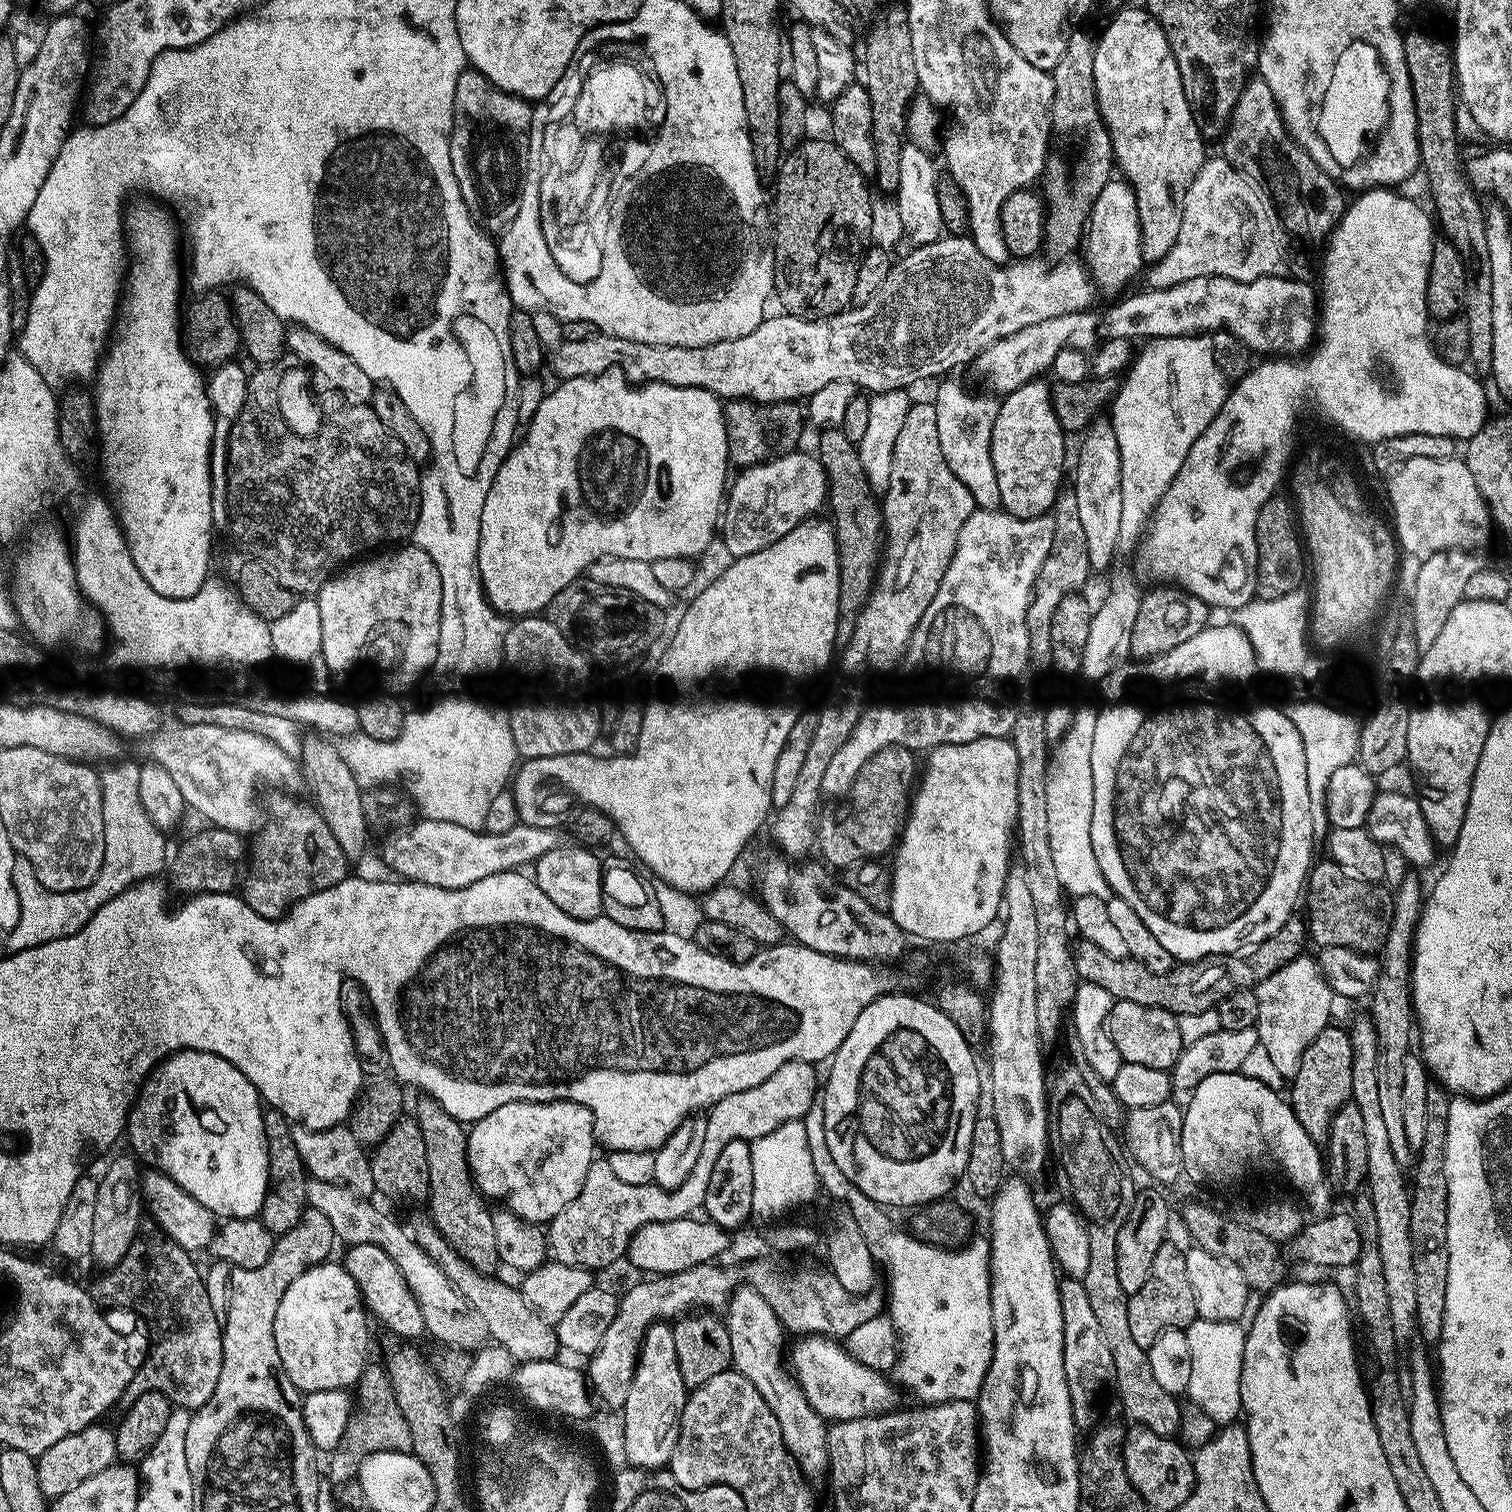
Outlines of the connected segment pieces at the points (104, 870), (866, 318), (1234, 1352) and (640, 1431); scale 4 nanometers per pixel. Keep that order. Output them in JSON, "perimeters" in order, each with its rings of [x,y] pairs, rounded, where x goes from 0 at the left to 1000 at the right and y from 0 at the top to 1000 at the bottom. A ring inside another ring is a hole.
{"perimeters":[[[[82,508],[66,511],[66,519],[69,523],[69,569],[65,581],[62,581],[60,586],[51,590],[34,590],[24,579],[21,570],[15,567],[11,568],[8,580],[13,604],[9,615],[5,619],[6,630],[28,626],[54,615],[54,612],[57,612],[57,610],[60,610],[60,607],[62,607],[64,602],[73,597],[73,594],[95,582],[105,580],[108,574],[109,576],[112,562],[111,563],[108,559],[109,551],[102,546],[102,544],[99,544],[99,538],[97,538],[97,533],[94,533],[94,528],[91,525],[92,514],[92,510],[84,511]]],[[[622,155],[622,158],[614,161],[604,163],[603,165],[604,167],[599,167],[595,173],[593,171],[591,174],[589,179],[586,181],[585,186],[581,189],[579,193],[575,196],[573,200],[562,202],[558,206],[554,206],[551,209],[545,210],[543,212],[532,212],[530,210],[521,208],[515,208],[516,209],[509,208],[499,218],[496,218],[496,221],[493,221],[491,224],[478,225],[478,226],[472,226],[467,229],[459,229],[458,230],[419,226],[419,225],[412,225],[411,222],[403,222],[401,221],[392,221],[394,222],[389,222],[387,225],[377,225],[376,224],[372,227],[368,228],[368,230],[364,231],[364,243],[365,241],[365,243],[368,246],[368,249],[370,251],[385,250],[386,249],[398,249],[407,245],[413,251],[421,255],[424,254],[440,254],[440,255],[448,255],[449,257],[464,257],[464,258],[470,258],[473,262],[477,263],[500,265],[502,267],[514,267],[517,265],[526,266],[530,263],[538,262],[539,259],[544,258],[544,255],[546,255],[549,253],[562,253],[565,254],[567,257],[573,258],[577,261],[580,259],[591,259],[600,257],[601,256],[600,254],[606,254],[608,251],[614,251],[616,249],[622,250],[625,247],[632,247],[630,245],[634,241],[642,241],[645,239],[646,235],[652,231],[656,227],[665,224],[666,222],[671,221],[678,218],[679,216],[683,216],[685,213],[690,213],[693,210],[700,210],[702,208],[719,206],[724,202],[722,200],[725,198],[726,191],[716,171],[701,171],[698,173],[699,175],[692,175],[692,173],[688,172],[688,171],[672,171],[665,175],[659,175],[655,171],[652,171],[652,168],[649,168],[647,165],[647,163],[644,163],[644,160],[640,155],[627,155]]],[[[791,871],[784,881],[788,899],[785,924],[805,942],[818,940],[822,933],[820,914],[825,879],[819,874]]],[[[435,874],[426,880],[421,907],[418,909],[417,919],[411,932],[413,936],[412,965],[419,971],[437,972],[444,966],[450,948],[450,938],[456,921],[451,914],[448,906],[448,893],[446,893],[444,876]]]]}

